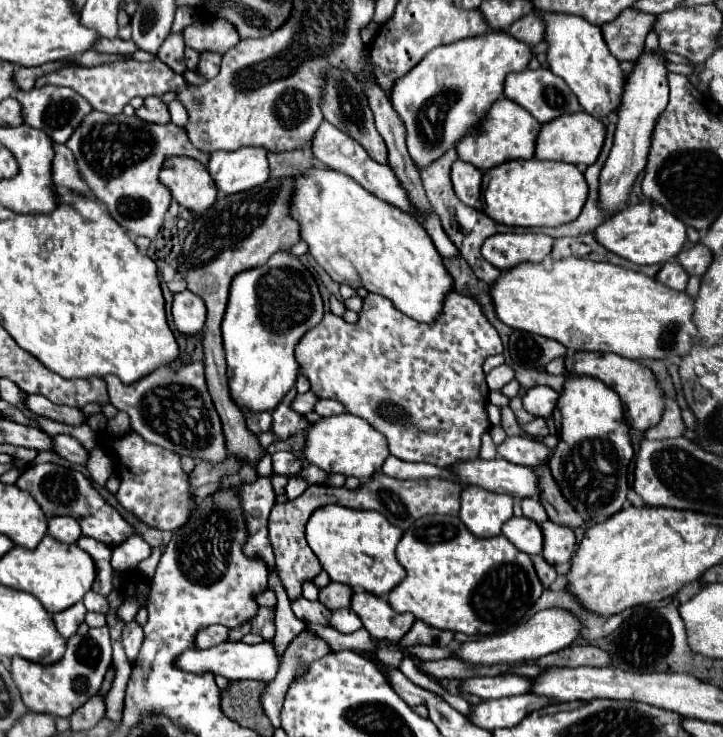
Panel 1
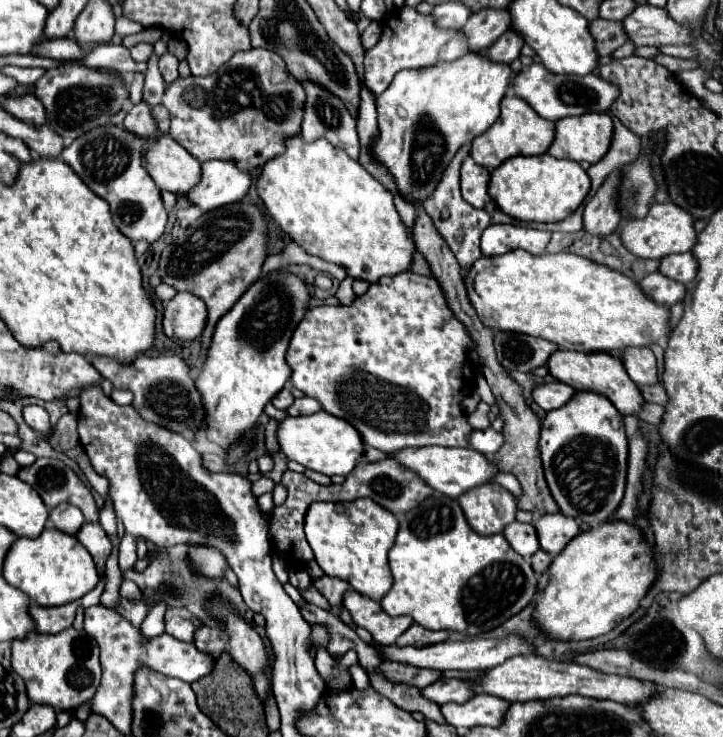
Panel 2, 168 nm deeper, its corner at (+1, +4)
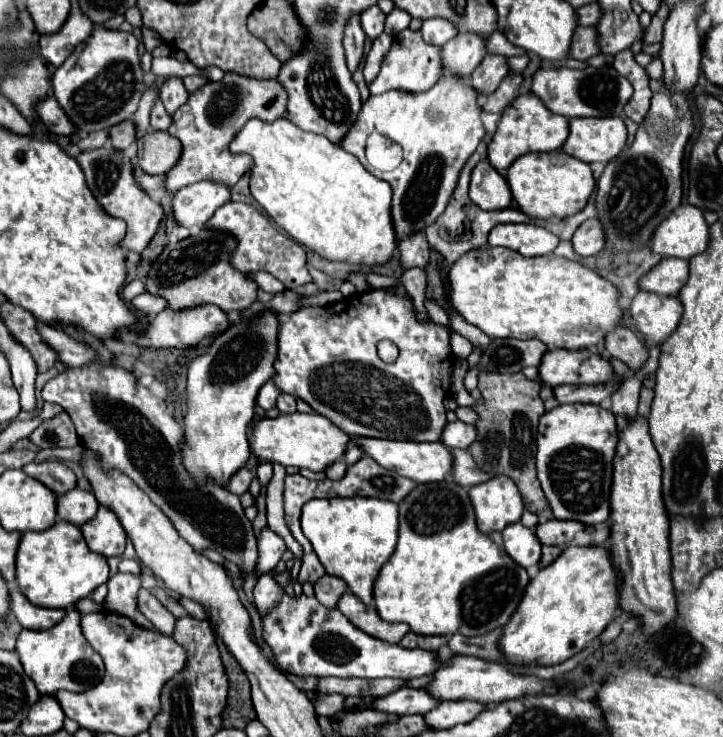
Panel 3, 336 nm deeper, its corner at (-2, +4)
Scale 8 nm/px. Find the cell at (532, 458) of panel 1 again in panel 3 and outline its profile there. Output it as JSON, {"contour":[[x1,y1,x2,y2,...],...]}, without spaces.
{"contour":[[462,421,446,423,446,429,442,431,442,439,440,439,440,443,446,443,446,447,452,447,452,449,454,447,468,449,474,441,476,441,476,429]]}

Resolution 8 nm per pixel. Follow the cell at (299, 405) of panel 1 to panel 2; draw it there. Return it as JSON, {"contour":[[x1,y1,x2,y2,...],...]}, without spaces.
{"contour":[[283,389,283,391,279,391,279,395,275,395,273,397,273,405,277,407,277,409,287,409,287,407,291,407,291,403,295,401,295,397,293,397,293,393,289,391,289,389]]}

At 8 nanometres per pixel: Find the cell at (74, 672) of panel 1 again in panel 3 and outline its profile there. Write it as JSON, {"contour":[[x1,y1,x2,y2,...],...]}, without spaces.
{"contour":[[68,609,64,619,46,631,22,629,18,635,16,653,20,655,26,675,36,683,40,695,54,695,58,689,68,689,74,693,88,691,104,677,104,663,84,639,80,631,80,613,76,609]]}

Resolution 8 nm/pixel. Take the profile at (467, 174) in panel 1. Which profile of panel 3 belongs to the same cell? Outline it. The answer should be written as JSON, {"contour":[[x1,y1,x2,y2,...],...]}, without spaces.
{"contour":[[480,161,472,171,470,199,480,209,494,211,494,209,506,209,512,201,512,193,506,179,488,161]]}

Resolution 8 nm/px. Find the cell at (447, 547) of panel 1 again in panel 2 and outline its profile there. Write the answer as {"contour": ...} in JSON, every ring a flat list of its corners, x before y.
{"contour":[[439,493,425,499,419,507,403,515,397,541,389,551,389,565,395,581,389,593,381,599,383,611,387,611,391,617,411,615,415,623,433,631,453,629,467,635,479,635,483,631,489,631,505,623,509,617,517,615,529,601,533,601,539,585,529,561,525,561,521,555,515,555,513,547,501,533,491,537,475,533,465,521,459,503]]}

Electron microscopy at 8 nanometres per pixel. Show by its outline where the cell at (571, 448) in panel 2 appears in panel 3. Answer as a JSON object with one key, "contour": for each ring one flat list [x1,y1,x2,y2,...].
{"contour":[[558,405,542,415,536,439,536,471,556,519,574,519,584,525,598,525,608,519,612,459,618,443,616,427,614,413,600,405]]}

